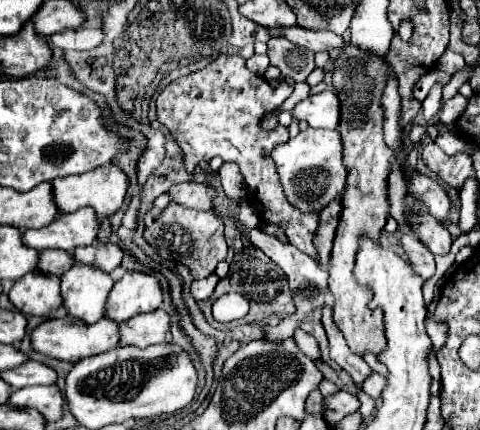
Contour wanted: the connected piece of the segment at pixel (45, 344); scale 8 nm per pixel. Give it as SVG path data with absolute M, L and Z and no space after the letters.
M66 315L62 319L46 319L42 321L32 333L30 333L30 345L36 353L42 353L46 357L52 359L60 359L60 361L70 361L76 363L78 359L90 357L90 355L98 355L104 351L110 351L114 347L118 347L118 323L114 323L112 319L100 319L94 325L88 323L80 323L78 319Z

